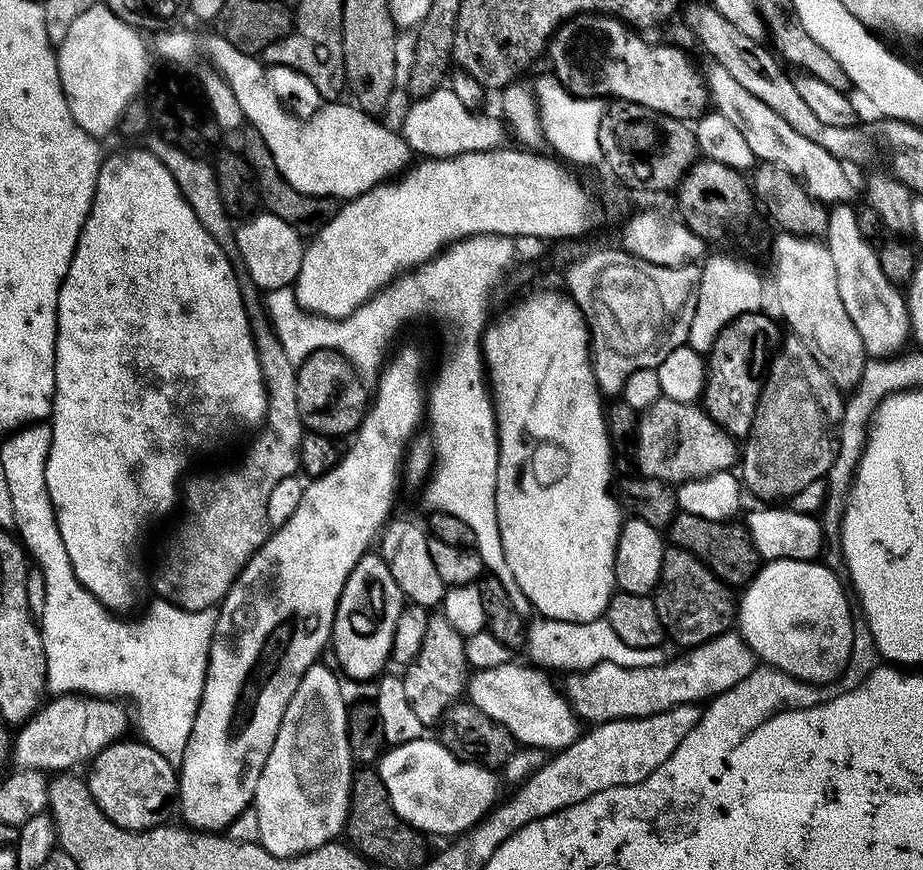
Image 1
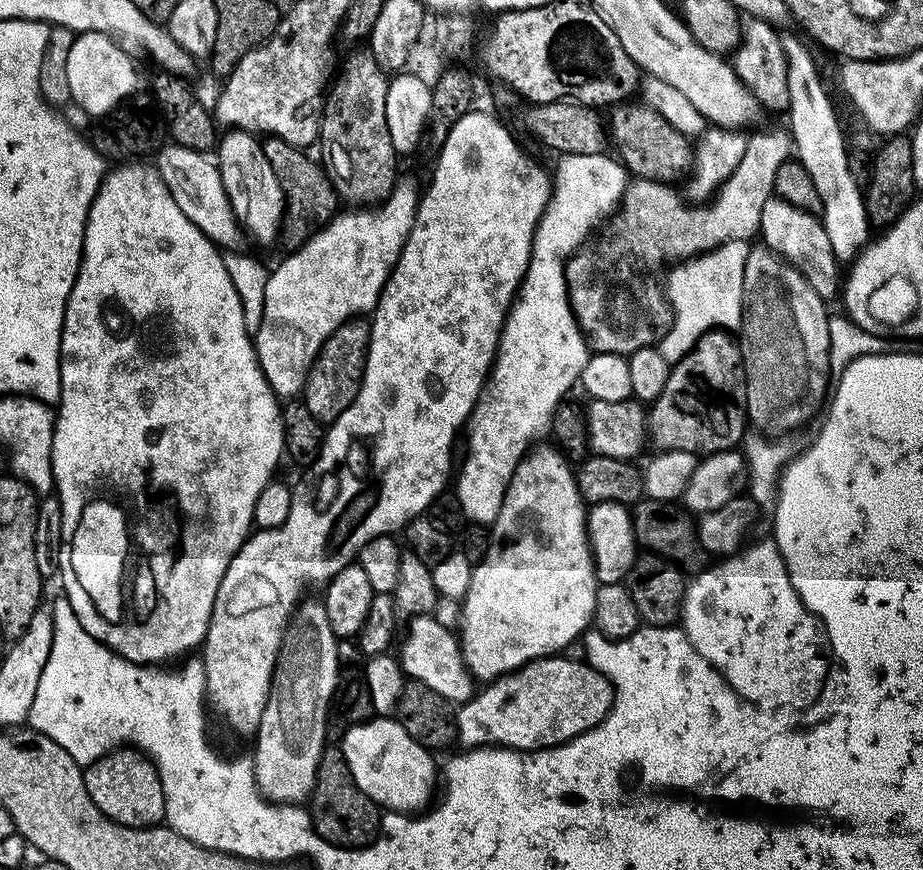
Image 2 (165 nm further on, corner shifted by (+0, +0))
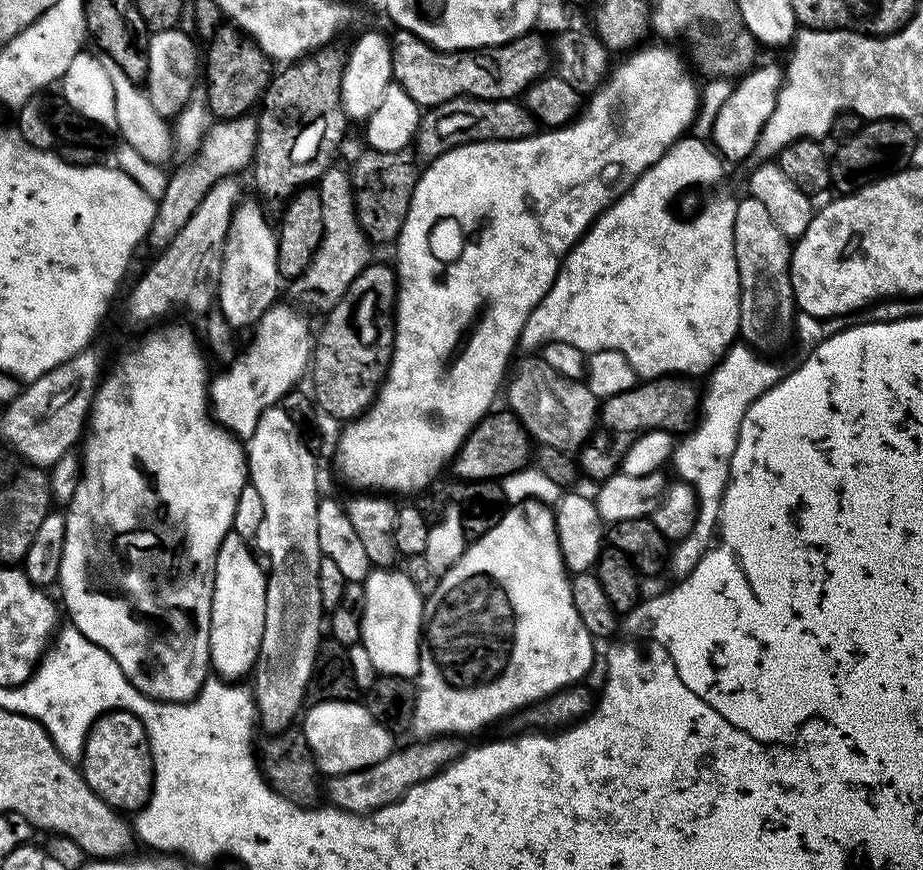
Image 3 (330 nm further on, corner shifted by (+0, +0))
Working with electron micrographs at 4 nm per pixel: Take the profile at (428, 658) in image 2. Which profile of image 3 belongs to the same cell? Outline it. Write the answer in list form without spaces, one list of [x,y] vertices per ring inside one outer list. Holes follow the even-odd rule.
[[[376,568],[369,571],[365,578],[359,643],[369,654],[377,673],[412,678],[420,671],[424,597],[414,588],[404,570],[396,571],[392,568]]]

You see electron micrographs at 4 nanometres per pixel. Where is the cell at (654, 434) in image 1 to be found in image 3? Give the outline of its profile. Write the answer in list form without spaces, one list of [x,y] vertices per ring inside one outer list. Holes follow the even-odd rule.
[[[528,364],[507,385],[512,412],[541,445],[576,450],[588,443],[598,424],[598,398],[587,383],[559,376],[554,366]]]

